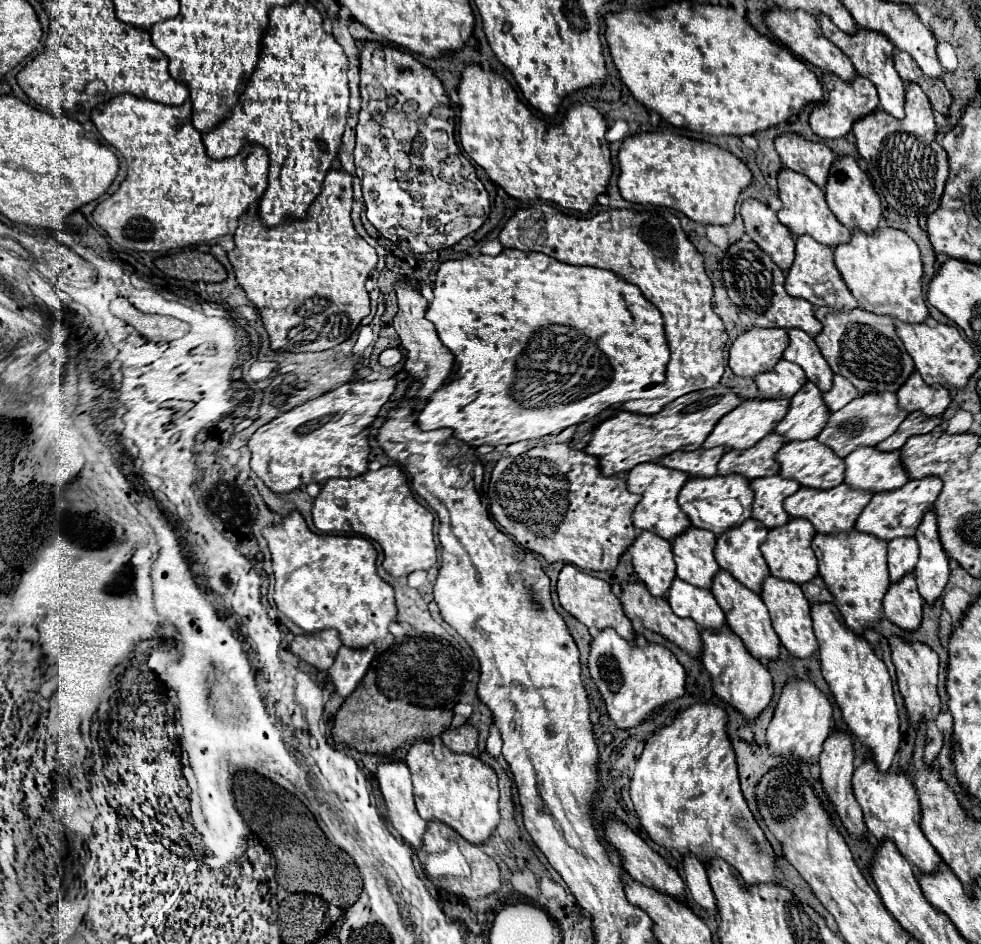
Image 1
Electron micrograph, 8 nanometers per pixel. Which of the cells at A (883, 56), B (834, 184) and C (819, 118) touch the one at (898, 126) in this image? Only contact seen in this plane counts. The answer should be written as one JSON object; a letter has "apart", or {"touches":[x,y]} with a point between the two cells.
{"A":{"touches":[903,107]},"B":{"touches":[872,183]},"C":{"touches":[861,117]}}

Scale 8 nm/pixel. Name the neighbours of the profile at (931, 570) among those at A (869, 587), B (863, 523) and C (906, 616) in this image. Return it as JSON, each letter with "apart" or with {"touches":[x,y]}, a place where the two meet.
{"A":"apart","B":{"touches":[921,520]},"C":{"touches":[917,587]}}

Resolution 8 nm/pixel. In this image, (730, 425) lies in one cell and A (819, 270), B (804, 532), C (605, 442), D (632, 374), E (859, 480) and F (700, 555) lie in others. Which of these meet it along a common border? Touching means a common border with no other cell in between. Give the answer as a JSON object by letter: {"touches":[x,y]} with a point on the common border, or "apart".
{"A":"apart","B":"apart","C":{"touches":[719,419]},"D":"apart","E":"apart","F":"apart"}

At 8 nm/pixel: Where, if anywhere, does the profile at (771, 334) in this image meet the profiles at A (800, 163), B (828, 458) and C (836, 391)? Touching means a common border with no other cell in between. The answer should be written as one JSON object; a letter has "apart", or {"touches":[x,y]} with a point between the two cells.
{"A":"apart","B":"apart","C":"apart"}

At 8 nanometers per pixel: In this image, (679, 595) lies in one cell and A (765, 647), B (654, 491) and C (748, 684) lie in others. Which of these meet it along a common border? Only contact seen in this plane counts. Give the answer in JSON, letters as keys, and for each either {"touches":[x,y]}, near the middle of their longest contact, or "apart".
{"A":{"touches":[718,604]},"B":"apart","C":{"touches":[713,628]}}

